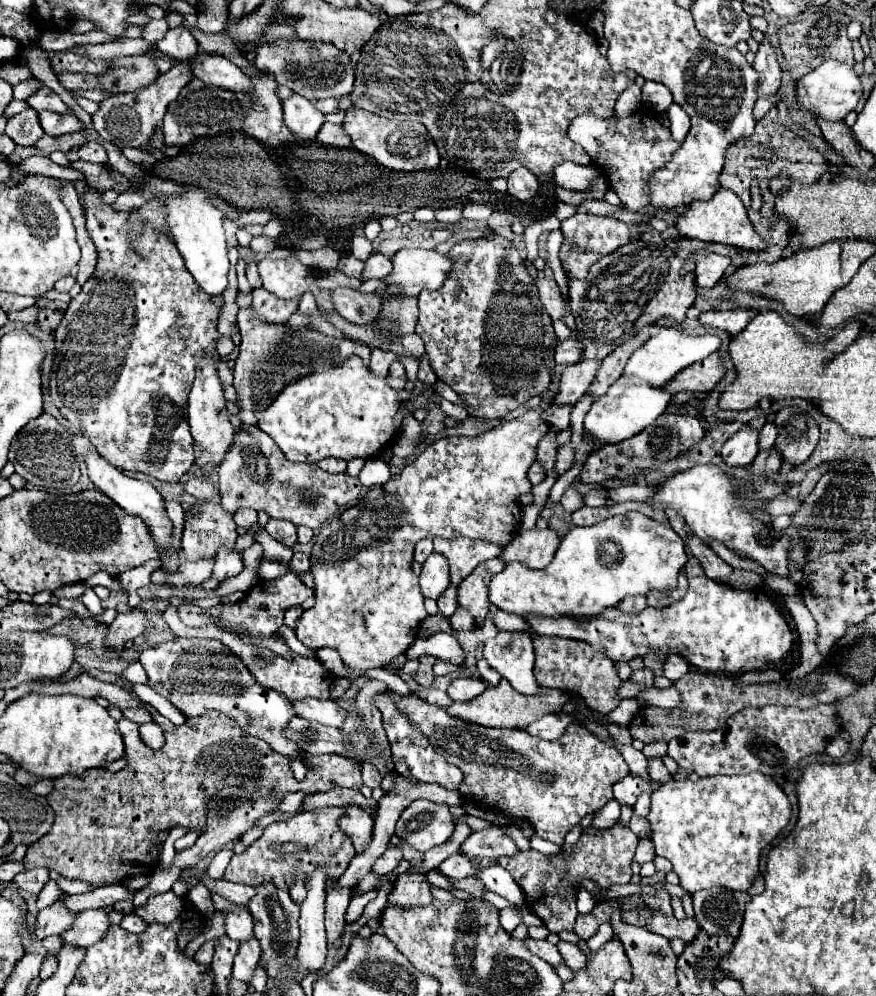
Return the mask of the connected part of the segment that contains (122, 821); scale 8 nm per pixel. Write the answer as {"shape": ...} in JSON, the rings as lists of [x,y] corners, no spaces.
{"shape":[[[207,711],[199,717],[187,717],[183,725],[165,733],[165,745],[161,749],[149,749],[141,741],[139,725],[127,719],[117,721],[119,733],[125,741],[125,767],[117,773],[109,773],[105,769],[83,771],[83,775],[65,775],[55,779],[55,789],[47,797],[53,811],[55,823],[51,831],[29,847],[23,863],[27,869],[33,867],[49,867],[59,871],[67,879],[79,879],[93,885],[111,885],[121,883],[127,877],[147,875],[153,871],[161,845],[153,841],[153,835],[161,829],[171,829],[173,823],[185,829],[205,829],[205,807],[207,797],[213,791],[223,787],[233,787],[233,777],[249,779],[247,793],[267,791],[271,793],[289,793],[297,791],[299,783],[291,771],[291,759],[271,751],[267,743],[247,735],[235,719],[223,715],[219,711]]]}

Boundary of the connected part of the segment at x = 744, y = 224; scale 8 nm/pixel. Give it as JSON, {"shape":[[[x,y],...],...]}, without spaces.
{"shape":[[[719,189],[709,201],[695,201],[689,205],[685,215],[679,217],[675,223],[681,237],[691,237],[699,241],[713,241],[713,243],[727,243],[735,247],[745,247],[753,251],[763,251],[763,239],[751,225],[743,201],[729,189]]]}

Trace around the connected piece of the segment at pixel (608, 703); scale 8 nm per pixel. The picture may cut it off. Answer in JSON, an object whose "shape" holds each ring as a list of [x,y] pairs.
{"shape":[[[533,637],[535,649],[535,679],[541,687],[561,689],[565,693],[575,693],[583,697],[589,709],[599,713],[611,713],[619,703],[621,697],[619,687],[623,685],[621,677],[617,675],[617,663],[607,659],[603,651],[595,651],[589,643],[579,643],[577,639],[559,639],[559,637]]]}

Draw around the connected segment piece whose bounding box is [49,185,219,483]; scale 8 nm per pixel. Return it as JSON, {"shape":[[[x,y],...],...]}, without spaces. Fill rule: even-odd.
{"shape":[[[87,185],[85,193],[87,231],[97,247],[99,261],[93,277],[69,303],[69,309],[55,329],[55,363],[49,391],[63,417],[85,435],[99,455],[111,465],[177,483],[195,463],[191,433],[187,423],[187,395],[195,379],[195,361],[203,351],[215,353],[219,307],[191,279],[177,247],[161,237],[155,249],[143,259],[129,245],[123,225],[129,213],[117,213],[99,201],[99,193]]]}

